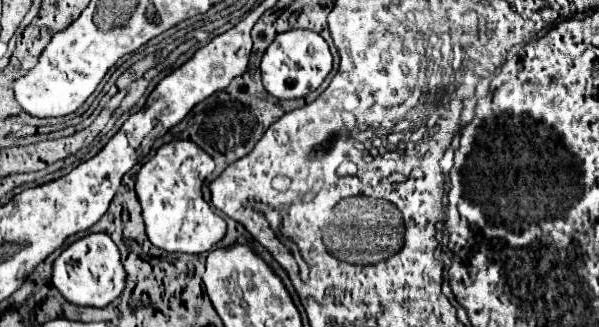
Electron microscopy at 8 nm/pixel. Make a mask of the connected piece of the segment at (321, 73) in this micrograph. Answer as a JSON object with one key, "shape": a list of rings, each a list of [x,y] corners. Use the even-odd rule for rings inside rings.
{"shape":[[[289,30],[279,34],[271,42],[271,46],[263,54],[259,68],[265,90],[279,100],[289,100],[289,98],[305,98],[309,92],[317,90],[331,72],[331,66],[333,66],[333,56],[329,52],[329,46],[317,32]]]}

